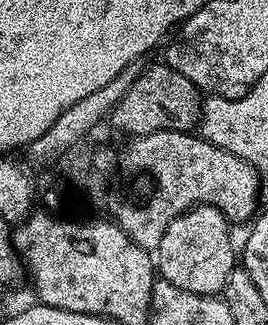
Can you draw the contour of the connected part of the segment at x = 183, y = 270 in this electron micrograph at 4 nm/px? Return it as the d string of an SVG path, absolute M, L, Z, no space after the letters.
M193 206L187 212L175 216L163 232L155 251L155 270L164 281L183 288L192 294L220 295L227 284L227 276L235 268L235 252L229 239L230 221L214 206Z

